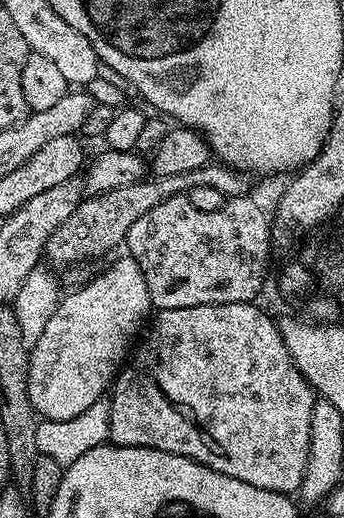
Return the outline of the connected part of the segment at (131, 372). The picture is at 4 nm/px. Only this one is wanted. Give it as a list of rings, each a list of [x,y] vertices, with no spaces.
[[[257,303],[248,304],[205,304],[204,306],[188,306],[187,308],[164,308],[153,317],[154,325],[142,345],[137,345],[132,359],[118,372],[112,384],[110,402],[110,434],[109,439],[119,448],[155,448],[168,454],[183,456],[197,464],[208,466],[220,474],[228,474],[228,478],[240,478],[240,482],[248,482],[248,486],[256,486],[273,492],[294,494],[302,487],[304,470],[308,466],[308,446],[312,434],[312,410],[316,403],[316,393],[307,380],[302,377],[298,367],[288,354],[288,346],[284,344],[281,327],[266,312],[258,309]]]

